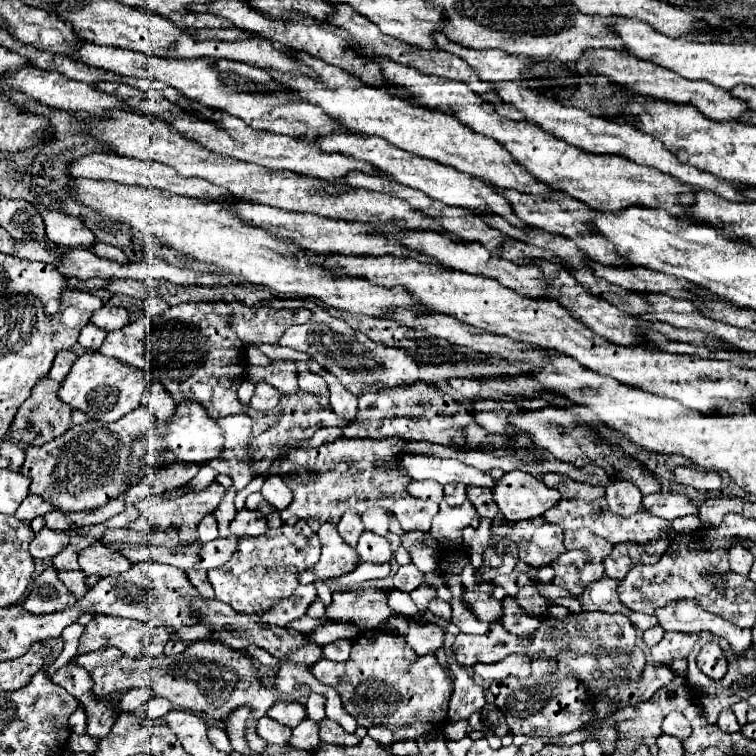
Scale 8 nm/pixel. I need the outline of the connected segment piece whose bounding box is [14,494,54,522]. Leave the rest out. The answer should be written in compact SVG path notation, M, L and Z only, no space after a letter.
M30 494L30 496L18 506L18 510L16 510L14 516L16 516L18 520L32 522L36 516L44 516L44 514L50 512L50 510L54 510L54 508L50 508L50 504L46 504L40 496Z

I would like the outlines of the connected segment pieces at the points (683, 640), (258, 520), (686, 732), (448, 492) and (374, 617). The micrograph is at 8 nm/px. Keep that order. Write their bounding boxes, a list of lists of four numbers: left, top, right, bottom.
[[650,632,698,664],[230,510,266,536],[662,712,690,740],[444,484,466,506],[326,590,394,630]]

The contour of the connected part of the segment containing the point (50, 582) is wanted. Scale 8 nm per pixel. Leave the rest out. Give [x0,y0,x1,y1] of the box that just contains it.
[22,568,76,614]

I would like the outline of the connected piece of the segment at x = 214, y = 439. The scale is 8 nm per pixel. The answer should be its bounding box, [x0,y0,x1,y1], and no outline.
[166,400,224,464]

